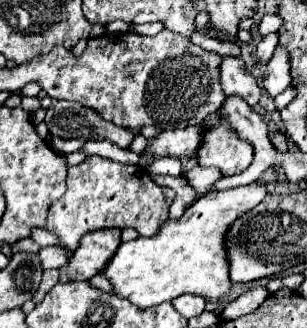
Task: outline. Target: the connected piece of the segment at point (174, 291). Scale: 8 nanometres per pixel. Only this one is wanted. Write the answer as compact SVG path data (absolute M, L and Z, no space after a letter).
M265 180L231 190L213 190L209 196L203 196L189 206L181 220L167 220L157 236L123 242L103 272L111 280L113 292L131 300L139 308L171 302L181 294L219 300L233 284L229 278L229 256L225 250L227 230L241 214L255 208L267 194L269 190Z

